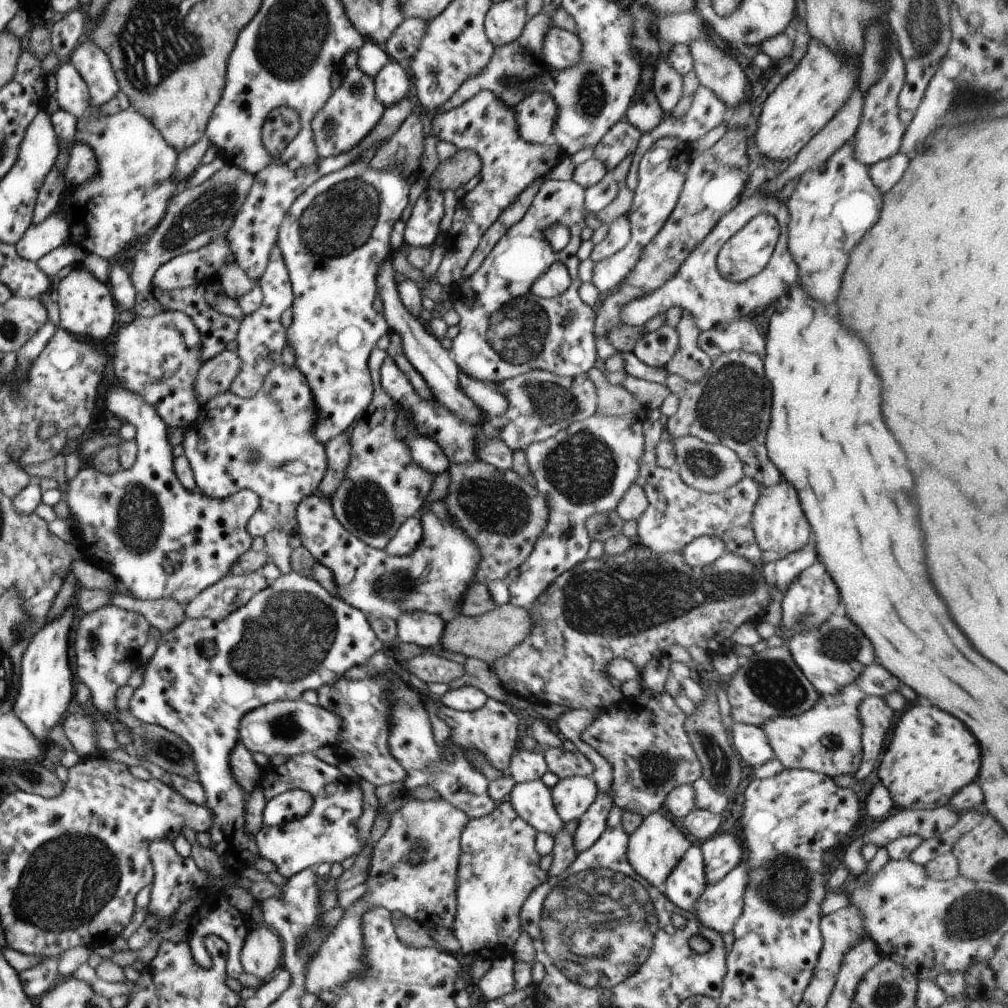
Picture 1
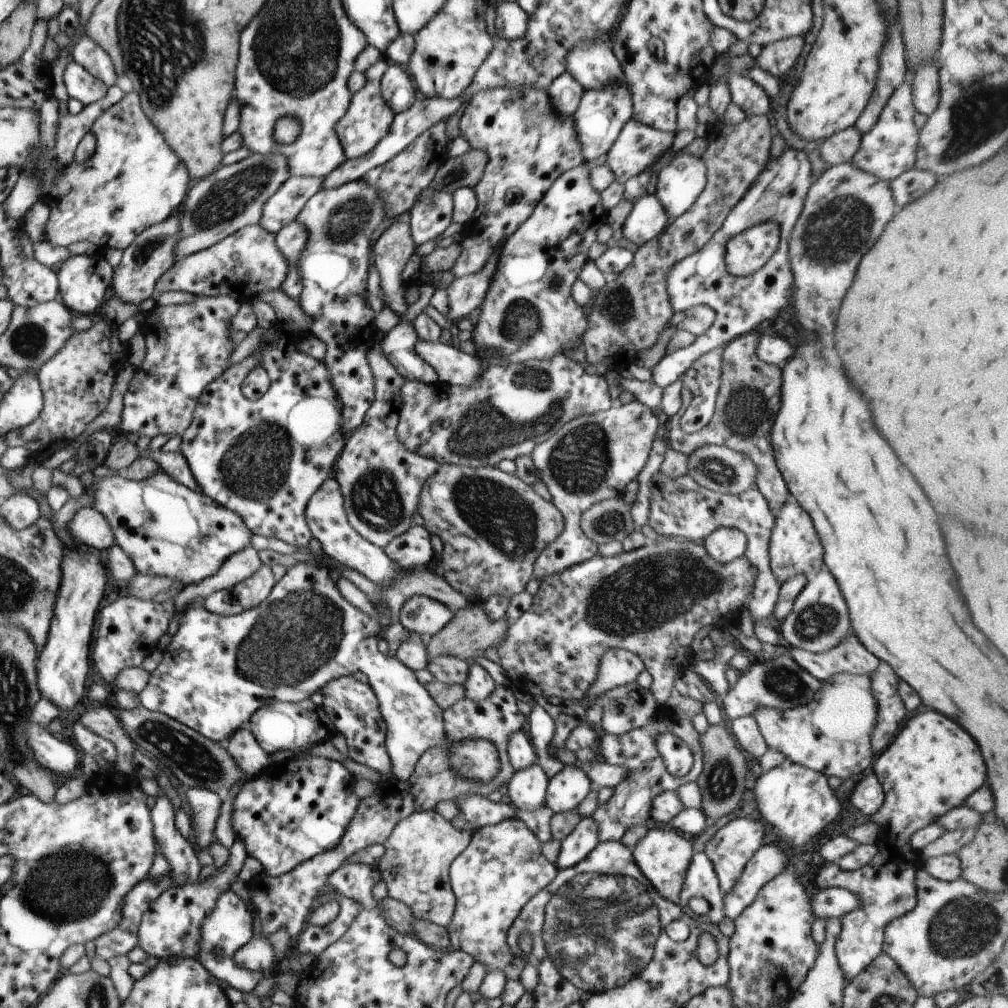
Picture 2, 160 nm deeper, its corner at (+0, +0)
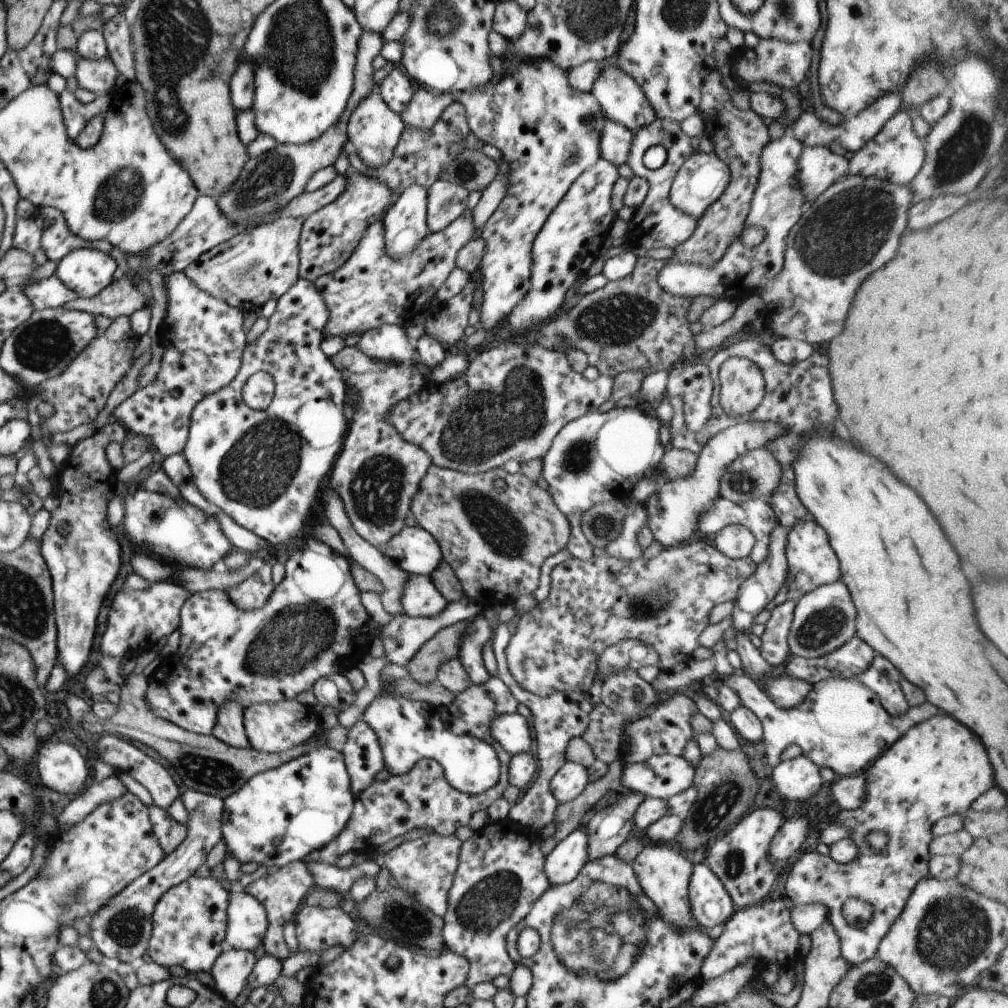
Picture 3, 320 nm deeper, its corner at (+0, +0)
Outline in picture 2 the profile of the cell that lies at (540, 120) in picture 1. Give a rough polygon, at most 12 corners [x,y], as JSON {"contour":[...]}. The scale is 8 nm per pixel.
{"contour":[[566,71],[546,89],[560,117],[573,115],[584,89]]}

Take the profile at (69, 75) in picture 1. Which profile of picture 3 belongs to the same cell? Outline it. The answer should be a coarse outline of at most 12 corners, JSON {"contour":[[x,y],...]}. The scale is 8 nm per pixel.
{"contour":[[79,57],[74,75],[79,89],[111,93],[117,72],[108,57]]}

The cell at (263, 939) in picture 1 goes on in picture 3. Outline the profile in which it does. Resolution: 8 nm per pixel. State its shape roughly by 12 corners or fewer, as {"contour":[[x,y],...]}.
{"contour":[[224,948],[209,972],[216,992],[238,1000],[257,970],[253,951]]}

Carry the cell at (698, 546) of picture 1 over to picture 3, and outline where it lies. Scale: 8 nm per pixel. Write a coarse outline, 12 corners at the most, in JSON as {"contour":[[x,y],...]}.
{"contour":[[741,525],[725,526],[711,538],[731,560],[747,558],[754,546]]}

